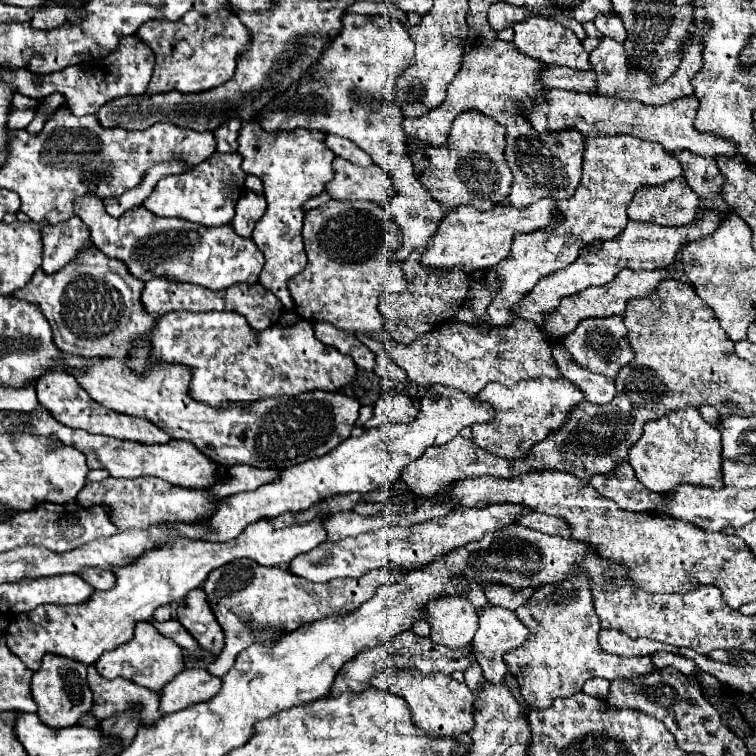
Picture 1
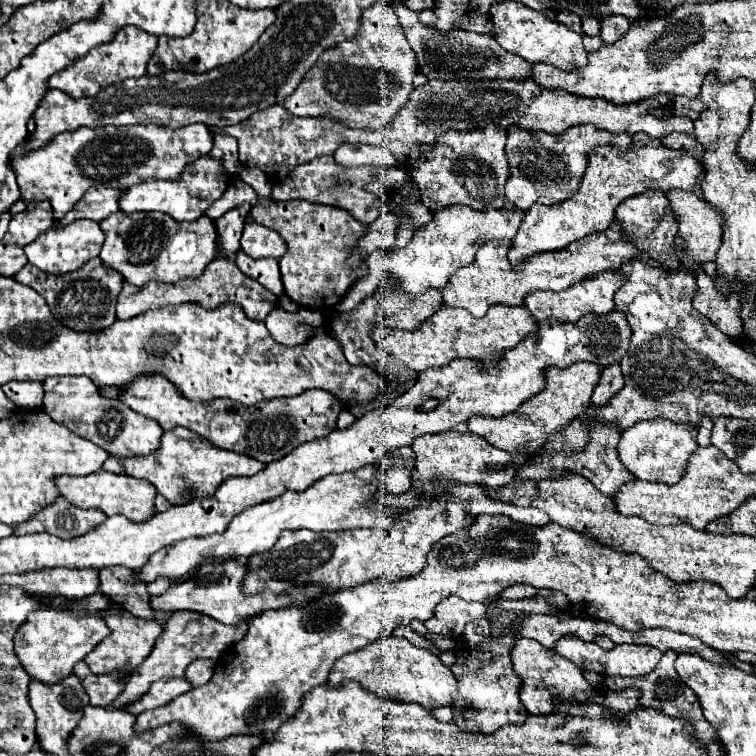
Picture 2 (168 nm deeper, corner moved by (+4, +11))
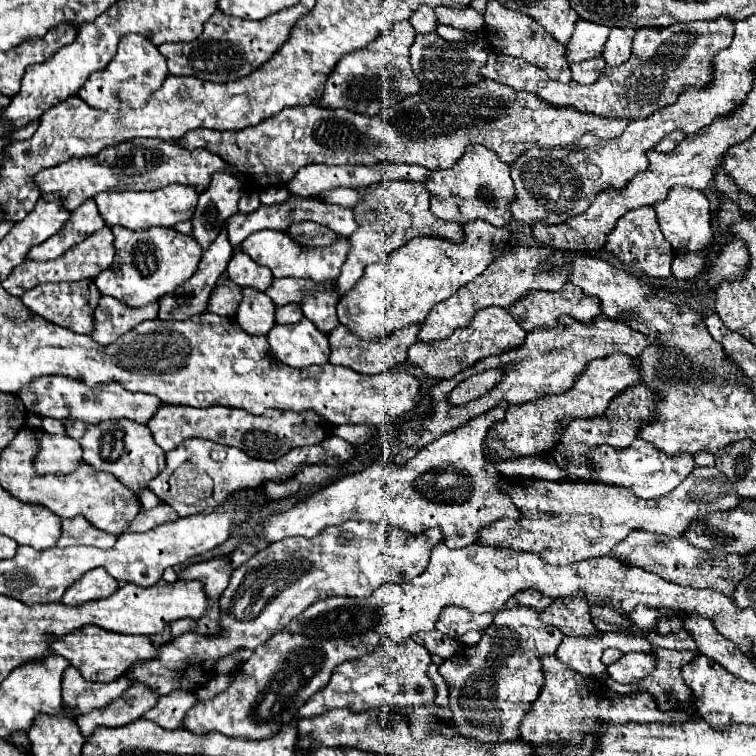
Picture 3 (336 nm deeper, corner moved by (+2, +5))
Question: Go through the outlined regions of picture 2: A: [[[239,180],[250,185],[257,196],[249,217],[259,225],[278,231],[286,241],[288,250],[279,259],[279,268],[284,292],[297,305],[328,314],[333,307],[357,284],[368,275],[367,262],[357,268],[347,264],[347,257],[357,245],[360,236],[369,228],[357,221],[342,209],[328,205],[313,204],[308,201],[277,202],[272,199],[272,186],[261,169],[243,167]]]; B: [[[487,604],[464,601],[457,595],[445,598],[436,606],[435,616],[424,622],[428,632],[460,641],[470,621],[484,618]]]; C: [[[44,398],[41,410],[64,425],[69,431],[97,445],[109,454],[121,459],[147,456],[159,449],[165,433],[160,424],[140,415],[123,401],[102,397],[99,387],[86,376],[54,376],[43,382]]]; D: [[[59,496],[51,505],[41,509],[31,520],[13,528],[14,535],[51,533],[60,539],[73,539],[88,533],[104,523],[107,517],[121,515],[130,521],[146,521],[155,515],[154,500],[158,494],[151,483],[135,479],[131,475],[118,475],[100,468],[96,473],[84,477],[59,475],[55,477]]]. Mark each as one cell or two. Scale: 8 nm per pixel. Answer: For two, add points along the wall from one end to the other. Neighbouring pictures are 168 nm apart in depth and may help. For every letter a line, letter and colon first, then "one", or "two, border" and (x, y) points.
A: one
B: one
C: one
D: two, border (58, 496), (81, 508), (97, 508), (107, 516)

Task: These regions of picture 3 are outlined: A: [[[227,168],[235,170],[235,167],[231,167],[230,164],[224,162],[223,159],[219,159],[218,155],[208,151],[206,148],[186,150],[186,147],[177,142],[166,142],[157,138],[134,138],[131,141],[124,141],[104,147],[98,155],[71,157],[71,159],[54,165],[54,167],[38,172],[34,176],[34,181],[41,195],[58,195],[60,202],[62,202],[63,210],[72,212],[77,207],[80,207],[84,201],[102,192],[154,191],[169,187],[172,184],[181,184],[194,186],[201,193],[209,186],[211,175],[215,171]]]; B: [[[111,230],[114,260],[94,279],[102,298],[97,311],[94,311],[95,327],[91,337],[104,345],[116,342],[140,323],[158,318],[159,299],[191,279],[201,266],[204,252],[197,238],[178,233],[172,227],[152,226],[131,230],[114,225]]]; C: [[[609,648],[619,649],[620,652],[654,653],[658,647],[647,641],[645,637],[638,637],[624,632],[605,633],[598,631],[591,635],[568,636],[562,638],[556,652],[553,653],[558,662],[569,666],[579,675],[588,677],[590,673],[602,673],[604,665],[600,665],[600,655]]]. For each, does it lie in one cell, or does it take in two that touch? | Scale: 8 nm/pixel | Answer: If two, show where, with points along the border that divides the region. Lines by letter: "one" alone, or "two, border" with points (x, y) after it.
A: one
B: two, border (102, 295), (115, 296), (131, 306), (141, 306), (153, 301), (158, 302)
C: one

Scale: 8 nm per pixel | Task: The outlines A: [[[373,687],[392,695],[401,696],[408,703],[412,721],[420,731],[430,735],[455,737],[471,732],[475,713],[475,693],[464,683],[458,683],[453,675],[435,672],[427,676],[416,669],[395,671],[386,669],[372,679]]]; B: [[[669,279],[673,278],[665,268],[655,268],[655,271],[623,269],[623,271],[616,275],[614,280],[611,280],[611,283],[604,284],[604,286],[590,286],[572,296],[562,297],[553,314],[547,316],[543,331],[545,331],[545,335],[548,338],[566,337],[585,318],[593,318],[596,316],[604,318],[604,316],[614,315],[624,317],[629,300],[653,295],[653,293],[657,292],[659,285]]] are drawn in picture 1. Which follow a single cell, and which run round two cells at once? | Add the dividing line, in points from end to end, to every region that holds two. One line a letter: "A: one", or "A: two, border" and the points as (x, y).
A: one
B: one

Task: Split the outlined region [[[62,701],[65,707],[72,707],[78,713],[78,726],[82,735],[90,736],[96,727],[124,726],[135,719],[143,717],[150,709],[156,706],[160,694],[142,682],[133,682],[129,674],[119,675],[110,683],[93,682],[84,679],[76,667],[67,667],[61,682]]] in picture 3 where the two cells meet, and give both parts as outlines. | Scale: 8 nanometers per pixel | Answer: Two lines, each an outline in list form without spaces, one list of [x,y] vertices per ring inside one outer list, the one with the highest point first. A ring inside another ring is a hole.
[[[74,666],[67,667],[61,682],[63,705],[76,709],[78,713],[90,714],[120,699],[132,684],[129,674],[119,675],[110,683],[100,683],[84,679]]]
[[[133,682],[129,690],[125,691],[125,694],[122,694],[120,699],[116,699],[113,703],[110,703],[109,706],[104,707],[102,710],[94,710],[90,714],[81,714],[77,718],[78,726],[81,728],[82,735],[90,736],[91,732],[94,732],[96,727],[119,727],[124,726],[135,719],[143,717],[144,714],[148,713],[150,709],[156,706],[160,694],[152,690],[150,686],[142,682]]]

